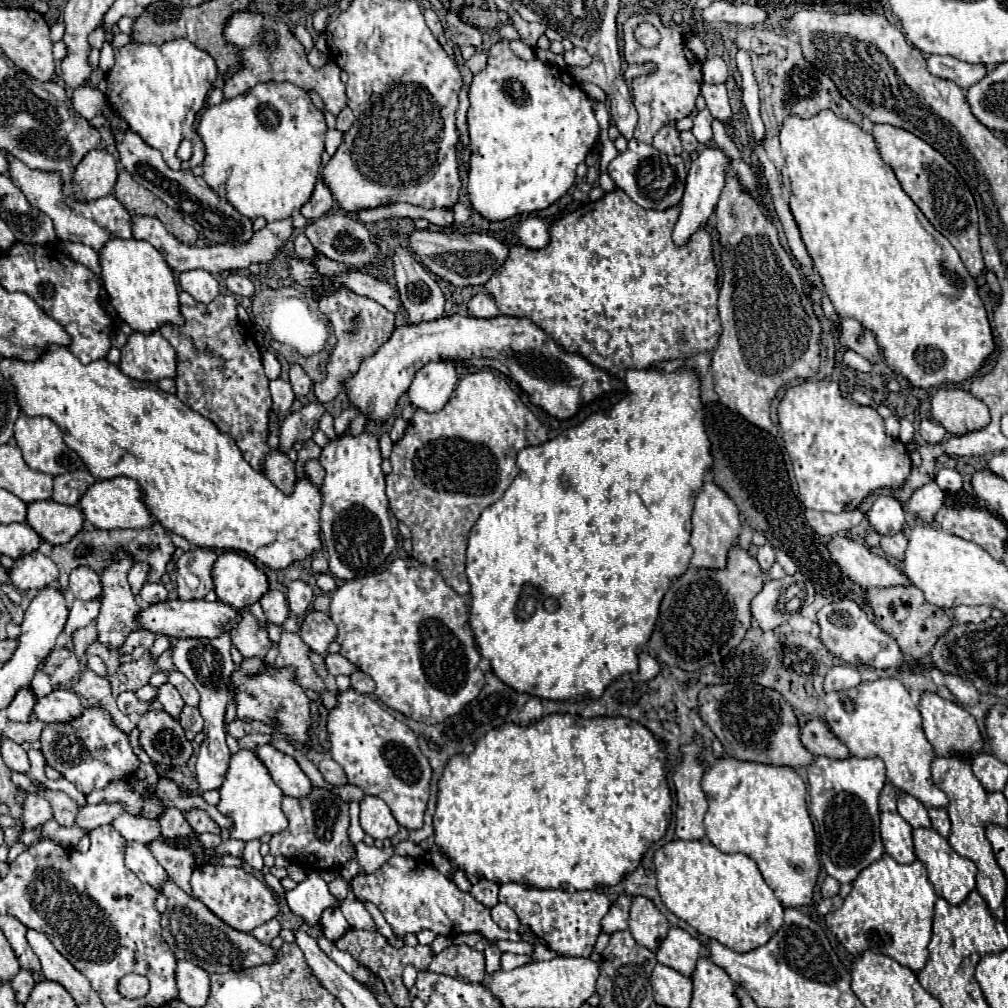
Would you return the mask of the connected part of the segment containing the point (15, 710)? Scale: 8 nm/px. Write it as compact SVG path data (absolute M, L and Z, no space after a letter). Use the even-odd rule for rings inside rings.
M22 688L12 704L6 708L8 710L8 718L14 722L30 722L34 718L34 704L36 704L36 696L30 688Z

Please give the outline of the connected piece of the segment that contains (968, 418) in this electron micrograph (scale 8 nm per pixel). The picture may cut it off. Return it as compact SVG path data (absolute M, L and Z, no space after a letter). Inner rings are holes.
M956 384L938 386L932 394L932 418L950 434L964 434L982 428L990 420L988 406Z

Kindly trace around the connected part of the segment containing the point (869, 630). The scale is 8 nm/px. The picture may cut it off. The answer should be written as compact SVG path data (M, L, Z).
M842 598L840 602L830 602L822 606L816 614L818 626L820 626L820 638L822 644L840 660L852 664L852 666L874 666L874 668L900 668L902 664L902 652L898 644L884 634L874 622L868 620L868 616L858 608L858 604L850 598Z

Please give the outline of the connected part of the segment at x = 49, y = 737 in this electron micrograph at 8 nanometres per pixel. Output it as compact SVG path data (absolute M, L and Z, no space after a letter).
M86 708L80 718L62 724L48 724L40 736L46 762L60 770L82 794L104 788L108 780L128 778L138 768L138 758L132 752L128 736L120 732L102 708Z

